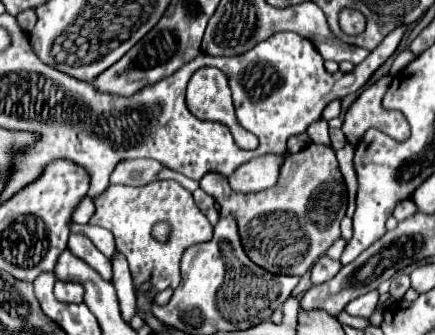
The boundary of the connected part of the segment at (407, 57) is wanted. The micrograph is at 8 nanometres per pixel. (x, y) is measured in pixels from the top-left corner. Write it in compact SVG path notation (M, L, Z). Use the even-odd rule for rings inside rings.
M405 49L403 52L401 52L395 61L393 62L391 69L390 69L390 75L397 76L403 69L412 62L416 56L408 49Z

